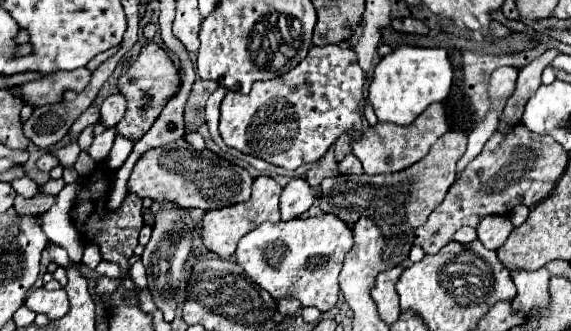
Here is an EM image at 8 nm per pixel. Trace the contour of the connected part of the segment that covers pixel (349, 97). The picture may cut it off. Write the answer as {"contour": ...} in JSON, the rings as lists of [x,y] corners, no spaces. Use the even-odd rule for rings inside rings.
{"contour":[[[343,44],[313,46],[303,62],[299,62],[299,66],[295,66],[291,72],[265,82],[255,82],[249,94],[227,92],[221,102],[219,134],[227,146],[237,148],[243,154],[263,158],[269,164],[281,166],[285,170],[295,170],[301,164],[317,162],[339,136],[347,134],[355,140],[363,134],[361,102],[365,78],[367,76],[359,66],[353,48]]]}

